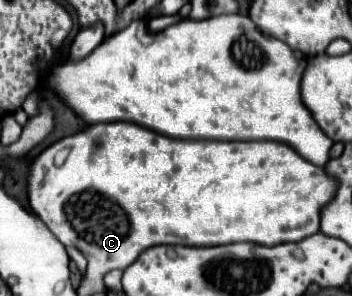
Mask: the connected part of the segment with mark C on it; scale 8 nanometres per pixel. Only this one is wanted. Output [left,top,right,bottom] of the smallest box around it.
[28,121,336,275]

